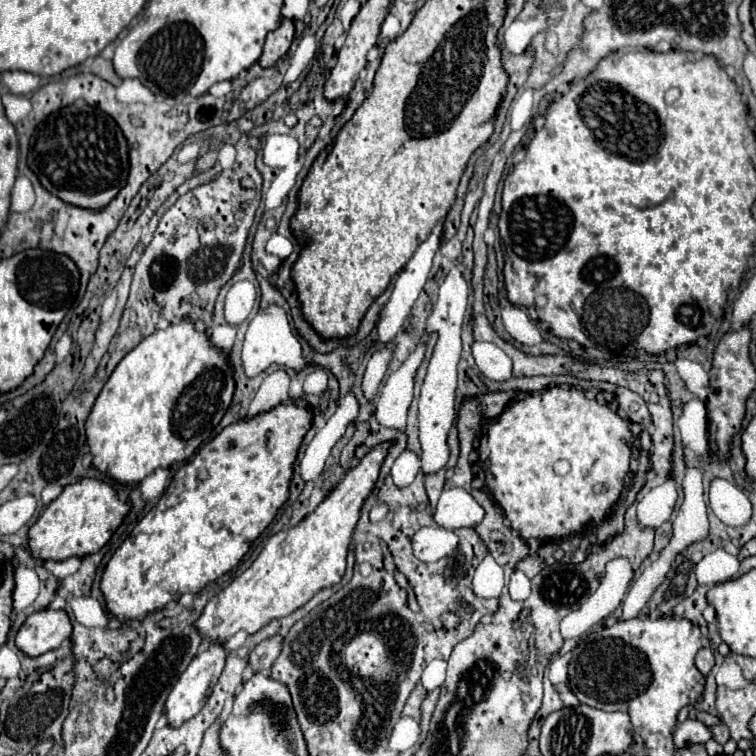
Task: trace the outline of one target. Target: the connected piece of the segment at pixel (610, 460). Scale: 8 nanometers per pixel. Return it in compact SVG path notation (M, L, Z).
M554 386L540 394L530 394L522 402L508 404L508 408L496 420L488 420L488 424L490 426L478 448L480 464L486 474L486 486L502 506L512 530L518 530L526 540L562 540L606 520L624 490L626 476L630 474L632 432L628 420L612 412L608 406L588 400L582 390Z

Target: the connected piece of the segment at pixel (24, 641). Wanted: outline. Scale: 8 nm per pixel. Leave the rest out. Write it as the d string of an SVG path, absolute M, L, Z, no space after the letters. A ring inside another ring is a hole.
M40 610L26 618L16 634L16 646L28 656L56 650L72 636L72 622L64 610Z

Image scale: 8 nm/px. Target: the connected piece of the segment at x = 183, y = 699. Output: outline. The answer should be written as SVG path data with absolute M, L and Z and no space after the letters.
M212 642L212 644L206 646L206 648L190 662L190 666L182 672L182 676L178 678L178 682L176 682L176 686L172 688L172 692L170 692L168 700L166 700L166 706L164 706L166 718L168 718L168 722L170 722L172 726L180 726L182 722L186 722L188 718L192 718L194 714L200 712L200 708L206 704L206 700L208 700L208 696L210 696L214 684L218 682L218 678L220 678L220 674L222 674L222 670L224 670L226 656L228 656L228 652L226 652L224 644Z

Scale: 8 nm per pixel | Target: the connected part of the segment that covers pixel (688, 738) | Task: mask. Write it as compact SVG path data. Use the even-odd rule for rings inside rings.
M686 720L682 722L676 732L674 732L674 746L676 748L684 748L688 744L706 744L712 738L710 730L706 724L702 724L700 720Z

